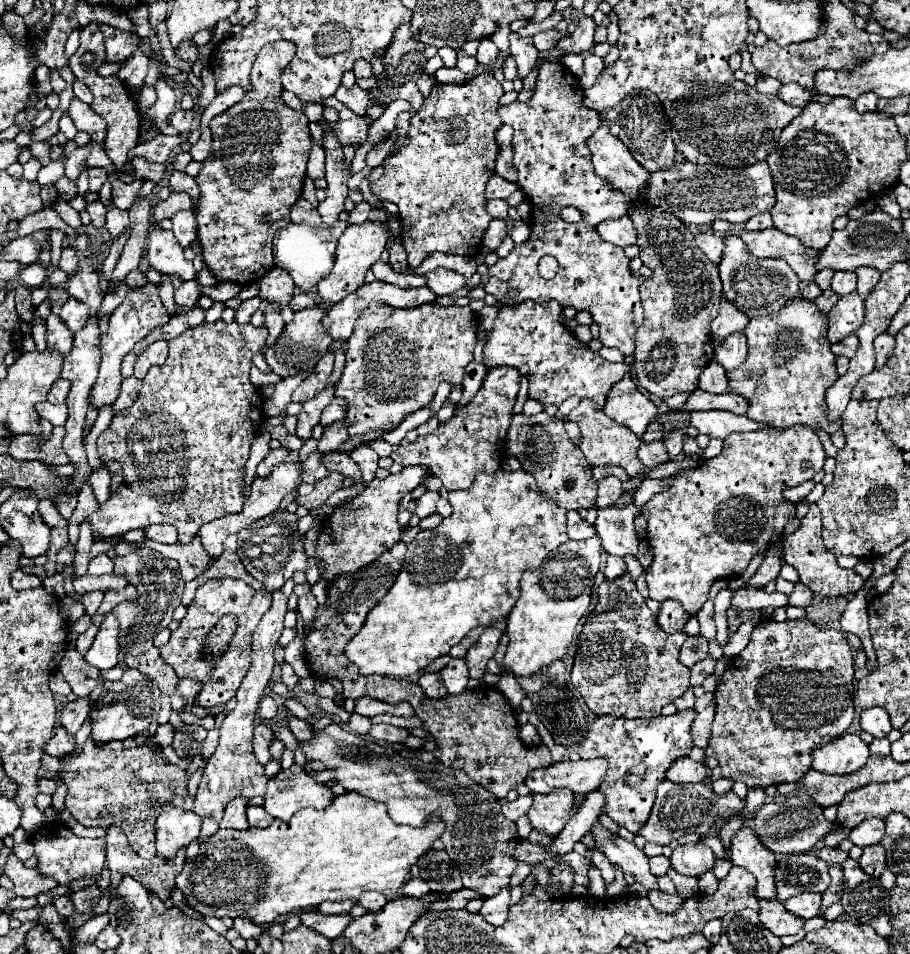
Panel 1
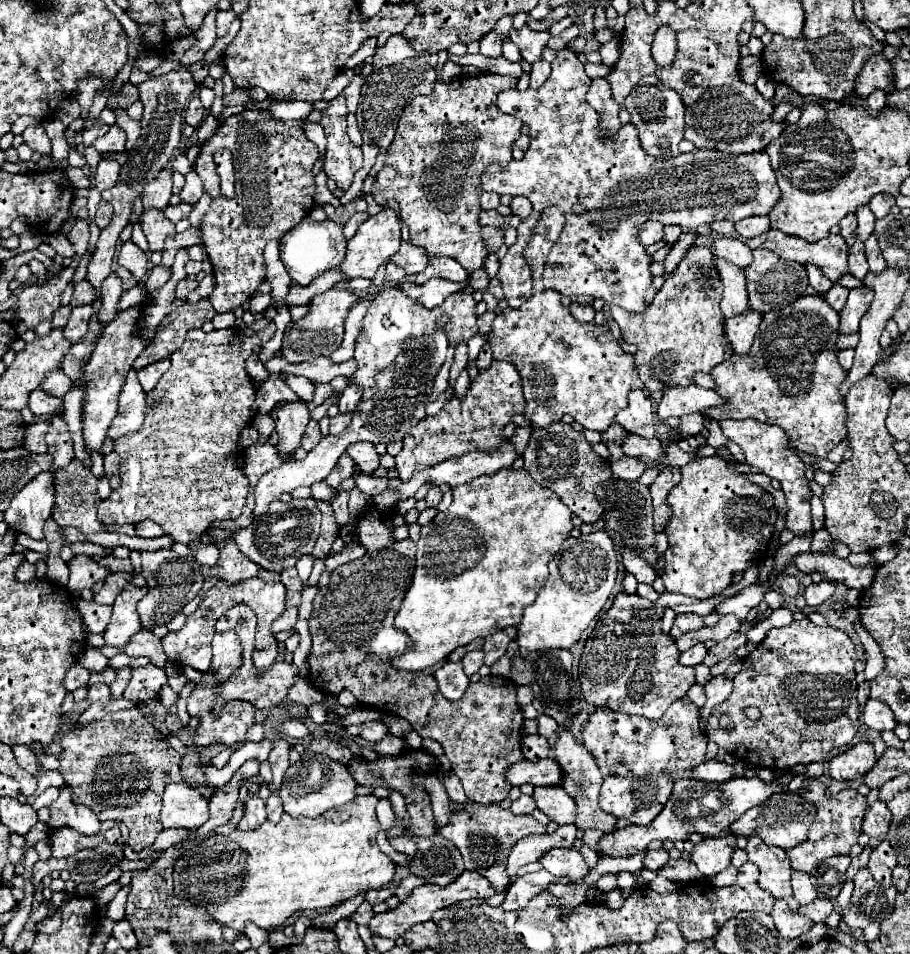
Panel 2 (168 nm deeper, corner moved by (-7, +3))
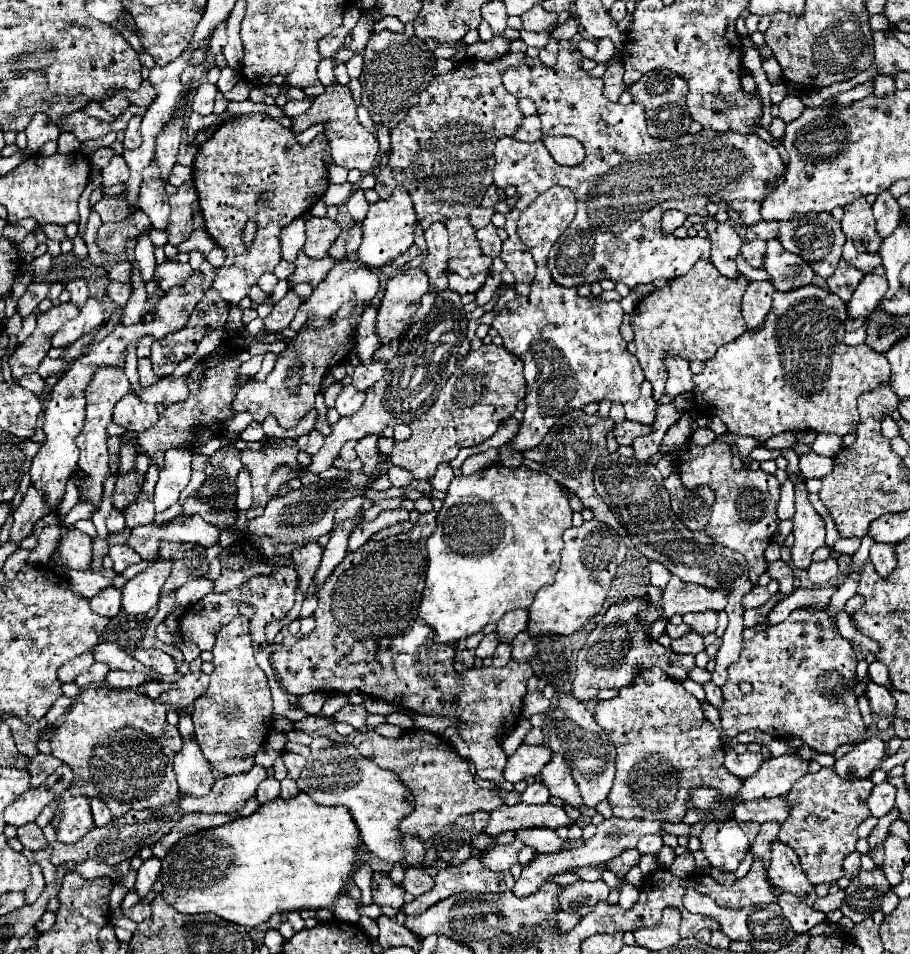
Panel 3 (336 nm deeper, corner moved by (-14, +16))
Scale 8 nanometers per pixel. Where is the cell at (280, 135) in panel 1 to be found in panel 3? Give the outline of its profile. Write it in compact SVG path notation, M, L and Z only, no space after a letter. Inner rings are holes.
M267 114L231 118L221 124L203 146L199 146L193 164L193 184L199 196L205 228L227 252L213 282L213 288L221 292L225 302L239 304L249 288L257 284L259 276L273 272L281 262L279 234L283 226L307 212L329 186L323 164L325 146L327 136L323 134L317 134L311 144L301 146L291 128L283 128ZM249 218L257 220L259 230L253 246L245 250L241 236Z

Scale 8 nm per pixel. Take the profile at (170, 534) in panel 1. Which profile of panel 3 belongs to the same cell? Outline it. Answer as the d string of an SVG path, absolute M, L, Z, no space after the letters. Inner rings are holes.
M151 464L143 482L143 488L135 500L135 504L129 504L125 508L125 526L135 528L141 524L149 524L155 520L155 506L153 506L153 490L155 482L159 478L159 466Z

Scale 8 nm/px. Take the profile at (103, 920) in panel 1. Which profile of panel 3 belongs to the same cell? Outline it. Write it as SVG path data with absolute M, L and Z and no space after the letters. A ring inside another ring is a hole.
M155 856L141 864L141 868L137 872L137 882L135 882L135 890L137 890L139 898L145 898L151 892L159 872L161 872L161 860Z

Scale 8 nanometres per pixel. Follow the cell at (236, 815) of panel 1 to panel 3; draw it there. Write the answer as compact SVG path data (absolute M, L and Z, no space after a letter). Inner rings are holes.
M265 778L259 788L257 788L257 800L259 804L265 804L265 802L271 802L279 796L279 780L275 778Z

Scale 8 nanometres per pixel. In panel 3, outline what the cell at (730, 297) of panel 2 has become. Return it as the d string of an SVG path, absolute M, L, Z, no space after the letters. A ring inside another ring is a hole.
M707 216L703 220L703 228L709 234L709 240L713 244L711 248L711 262L713 266L727 278L739 278L739 270L735 266L735 256L741 248L741 238L733 230L729 222L717 222L713 216Z

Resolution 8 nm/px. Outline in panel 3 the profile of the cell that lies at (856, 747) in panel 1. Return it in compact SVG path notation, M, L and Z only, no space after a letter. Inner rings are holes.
M871 736L853 746L851 752L841 756L835 762L835 770L843 780L863 780L869 778L871 772L885 758L885 742L877 736Z

